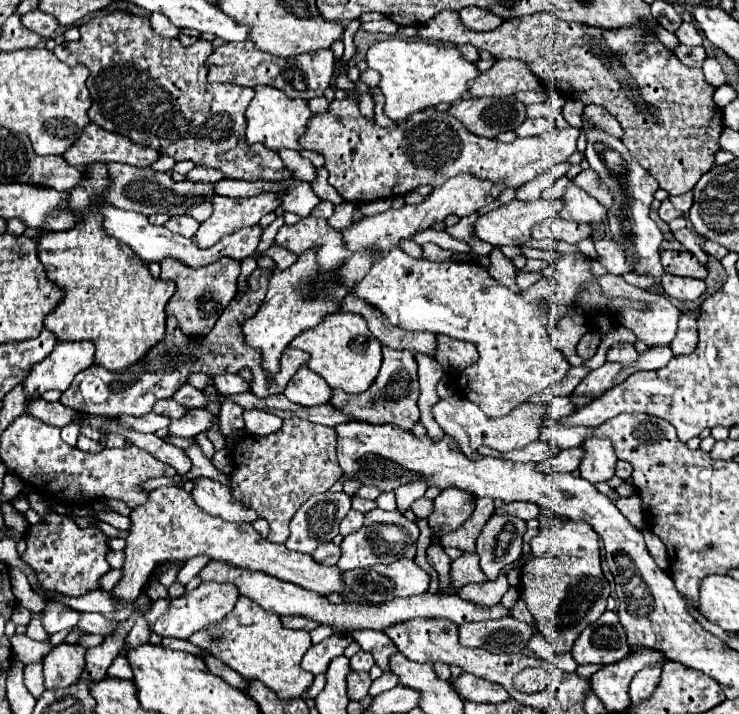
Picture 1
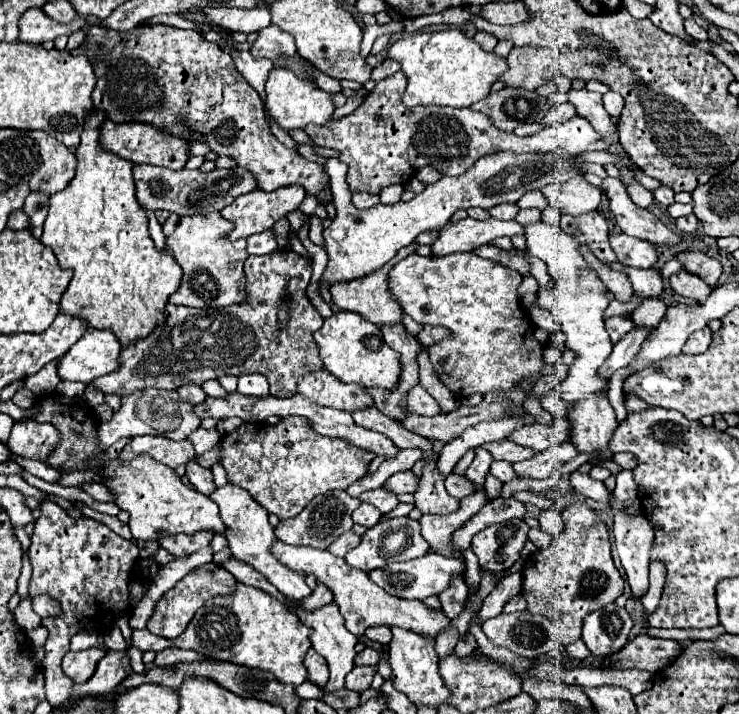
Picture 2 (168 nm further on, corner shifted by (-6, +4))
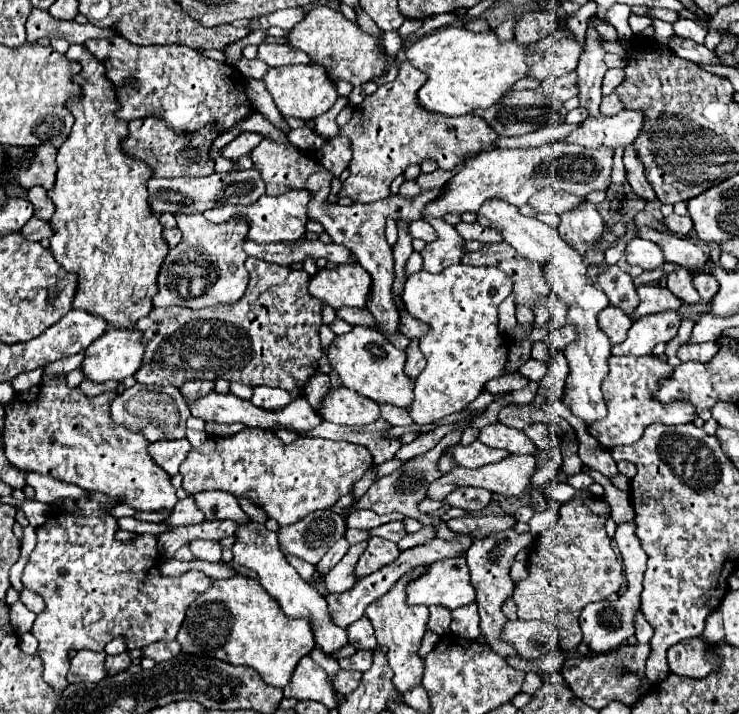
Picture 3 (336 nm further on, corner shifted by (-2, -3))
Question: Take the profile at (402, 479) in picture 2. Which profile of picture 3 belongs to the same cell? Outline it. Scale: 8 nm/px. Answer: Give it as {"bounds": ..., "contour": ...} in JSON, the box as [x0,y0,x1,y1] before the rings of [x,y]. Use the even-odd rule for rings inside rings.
{"bounds":[428,455,536,499],"contour":[[[508,455],[506,459],[494,463],[494,465],[486,465],[482,469],[466,469],[466,467],[454,467],[450,473],[446,473],[442,479],[438,479],[436,483],[432,483],[428,487],[428,497],[430,499],[446,499],[448,493],[452,493],[456,487],[482,487],[490,493],[496,495],[504,495],[504,497],[514,497],[520,495],[522,491],[526,491],[532,475],[536,469],[536,461],[532,455]]]}

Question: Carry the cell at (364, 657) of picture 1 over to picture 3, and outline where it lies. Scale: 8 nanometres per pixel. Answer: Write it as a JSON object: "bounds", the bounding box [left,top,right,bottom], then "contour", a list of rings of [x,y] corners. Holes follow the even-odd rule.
{"bounds":[338,651,372,671],"contour":[[[356,651],[352,657],[348,659],[338,659],[340,669],[348,669],[348,671],[368,671],[372,665],[372,651]]]}

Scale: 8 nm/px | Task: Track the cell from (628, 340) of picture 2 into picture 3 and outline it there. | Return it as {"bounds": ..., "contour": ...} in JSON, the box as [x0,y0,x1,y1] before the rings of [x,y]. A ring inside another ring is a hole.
{"bounds":[612,311,678,355],"contour":[[[660,311],[636,319],[624,343],[612,347],[612,355],[650,355],[654,345],[668,343],[678,335],[678,311]]]}

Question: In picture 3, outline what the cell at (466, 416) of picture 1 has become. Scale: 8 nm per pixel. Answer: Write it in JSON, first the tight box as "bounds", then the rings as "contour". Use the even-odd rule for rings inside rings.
{"bounds":[380,405,412,425],"contour":[[[382,405],[380,411],[382,411],[382,419],[390,425],[412,425],[408,409],[400,409],[394,405]]]}

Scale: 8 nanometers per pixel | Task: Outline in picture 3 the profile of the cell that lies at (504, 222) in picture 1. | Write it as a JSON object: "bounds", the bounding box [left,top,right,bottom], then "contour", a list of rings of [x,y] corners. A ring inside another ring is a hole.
{"bounds":[420,217,464,273],"contour":[[[430,217],[428,221],[436,233],[438,233],[438,241],[428,243],[420,255],[424,259],[422,269],[428,273],[440,273],[442,269],[446,269],[448,265],[460,263],[460,257],[464,255],[464,239],[456,233],[456,229],[452,225],[448,225],[444,219],[436,219]]]}

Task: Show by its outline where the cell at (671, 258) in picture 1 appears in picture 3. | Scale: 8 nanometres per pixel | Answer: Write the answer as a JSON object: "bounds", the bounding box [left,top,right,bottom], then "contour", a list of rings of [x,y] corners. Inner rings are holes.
{"bounds":[694,273,718,305],"contour":[[[706,273],[694,275],[694,287],[698,289],[702,303],[706,303],[706,305],[714,299],[714,293],[718,293],[718,281],[714,275],[706,275]]]}

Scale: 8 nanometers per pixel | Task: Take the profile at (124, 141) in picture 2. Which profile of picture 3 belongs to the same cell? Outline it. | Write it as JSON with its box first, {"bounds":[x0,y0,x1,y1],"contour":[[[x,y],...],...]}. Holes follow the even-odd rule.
{"bounds":[124,117,220,177],"contour":[[[142,117],[130,121],[130,137],[124,141],[124,151],[132,157],[144,159],[154,169],[154,177],[206,177],[214,173],[214,159],[210,159],[208,153],[218,135],[220,133],[214,133],[214,129],[200,129],[198,133],[174,133],[174,129],[170,129],[162,117]]]}

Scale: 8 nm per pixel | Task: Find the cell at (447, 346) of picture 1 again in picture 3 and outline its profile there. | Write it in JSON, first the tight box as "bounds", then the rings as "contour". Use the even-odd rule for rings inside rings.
{"bounds":[398,313,428,337],"contour":[[[400,313],[400,325],[398,325],[398,329],[400,329],[400,333],[404,333],[406,337],[422,337],[424,333],[428,333],[428,327],[422,323],[422,321],[418,321],[416,317],[410,317],[410,313]]]}

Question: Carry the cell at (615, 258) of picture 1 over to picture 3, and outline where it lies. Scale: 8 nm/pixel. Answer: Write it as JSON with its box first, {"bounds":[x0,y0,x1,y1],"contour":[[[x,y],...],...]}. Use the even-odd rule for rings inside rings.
{"bounds":[626,239,664,269],"contour":[[[632,239],[626,245],[626,259],[630,265],[638,265],[642,269],[658,269],[664,265],[662,249],[646,239]]]}

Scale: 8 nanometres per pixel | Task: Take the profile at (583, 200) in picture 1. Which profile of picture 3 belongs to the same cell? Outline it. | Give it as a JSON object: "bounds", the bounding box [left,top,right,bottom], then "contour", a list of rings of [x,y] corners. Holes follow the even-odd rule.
{"bounds":[530,189,584,215],"contour":[[[542,189],[538,193],[534,193],[534,197],[530,197],[530,205],[538,211],[552,211],[556,215],[562,215],[574,207],[578,207],[584,199],[582,197],[574,197],[570,193],[562,193],[562,191],[552,191],[552,189]]]}

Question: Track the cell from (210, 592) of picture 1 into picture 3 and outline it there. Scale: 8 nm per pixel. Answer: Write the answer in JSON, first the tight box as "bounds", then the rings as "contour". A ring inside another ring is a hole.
{"bounds":[22,493,210,693],"contour":[[[88,493],[76,501],[76,511],[68,513],[58,505],[52,505],[46,517],[46,523],[36,529],[38,545],[34,547],[30,561],[22,573],[24,589],[30,589],[42,595],[46,609],[36,617],[30,633],[38,639],[38,655],[44,661],[44,679],[58,693],[68,687],[66,675],[70,668],[68,651],[92,649],[102,651],[108,641],[122,637],[128,649],[144,649],[154,641],[172,641],[184,621],[188,605],[210,587],[210,577],[202,571],[186,571],[176,577],[160,575],[162,556],[158,553],[156,535],[144,533],[129,541],[116,541],[114,533],[118,531],[118,519],[108,513],[108,507],[118,505],[120,501],[110,501],[104,493]]]}

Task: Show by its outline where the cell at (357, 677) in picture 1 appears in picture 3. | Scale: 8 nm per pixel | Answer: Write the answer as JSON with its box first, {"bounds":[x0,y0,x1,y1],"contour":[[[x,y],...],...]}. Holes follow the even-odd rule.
{"bounds":[332,671,362,695],"contour":[[[338,671],[334,677],[332,677],[332,685],[338,693],[342,695],[348,695],[352,693],[358,685],[360,685],[360,679],[362,679],[362,673],[358,671]]]}

